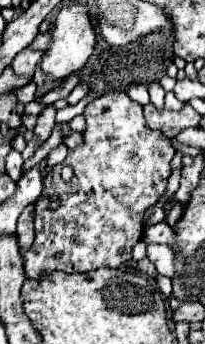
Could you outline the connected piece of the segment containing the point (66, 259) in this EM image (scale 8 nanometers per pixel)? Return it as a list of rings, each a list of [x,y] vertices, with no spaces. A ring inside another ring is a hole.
[[[108,92],[86,106],[84,118],[86,130],[82,132],[82,142],[68,152],[62,164],[54,166],[52,172],[42,178],[44,188],[42,196],[36,202],[34,216],[34,244],[28,250],[20,248],[26,278],[40,278],[44,272],[52,270],[72,274],[98,270],[102,266],[120,268],[120,264],[132,258],[132,246],[144,234],[144,212],[152,208],[166,192],[168,178],[172,172],[170,163],[174,157],[174,148],[170,146],[170,140],[164,138],[160,132],[154,132],[144,126],[142,106],[138,102],[134,102],[126,92]],[[64,164],[74,170],[68,182],[62,180]],[[54,198],[60,200],[60,208],[56,212],[48,208],[48,202],[52,202]]]

